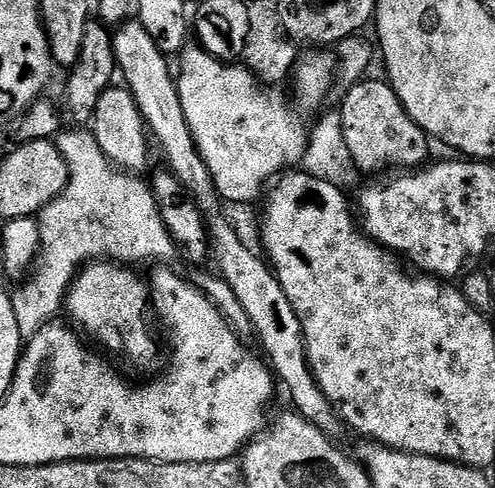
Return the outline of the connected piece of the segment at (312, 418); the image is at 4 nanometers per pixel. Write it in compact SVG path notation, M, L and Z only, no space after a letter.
M130 20L123 23L112 34L114 60L117 69L120 71L120 78L124 81L125 89L136 100L138 110L142 114L142 118L146 121L147 131L158 141L158 146L162 149L162 158L165 169L174 175L174 179L180 183L186 190L187 195L198 206L198 210L202 213L202 219L206 221L206 233L210 244L210 254L212 262L216 267L217 273L228 284L228 288L232 288L232 292L236 296L236 300L240 300L240 308L242 309L242 318L250 321L250 326L254 329L254 334L258 337L258 342L262 345L261 353L264 355L265 361L268 363L275 379L279 383L286 385L286 390L290 393L290 398L294 401L293 409L301 414L303 418L309 420L312 424L316 424L316 428L323 430L325 434L331 436L337 435L338 426L340 427L340 419L338 413L334 411L334 405L330 403L324 396L324 392L316 384L314 374L310 370L310 365L306 359L306 341L302 335L300 328L300 320L296 316L296 312L292 312L292 303L289 302L288 296L284 296L284 288L280 288L280 280L274 275L273 269L268 265L265 257L253 254L248 247L242 243L242 238L238 235L238 230L232 223L226 219L226 214L222 211L224 200L218 194L216 184L212 180L212 172L208 172L208 164L204 164L204 160L200 156L200 152L194 143L192 132L188 128L188 120L184 120L184 108L180 104L180 96L178 95L178 84L175 75L172 73L172 66L168 61L167 55L159 50L152 37L148 36L148 32L143 28L137 20Z

